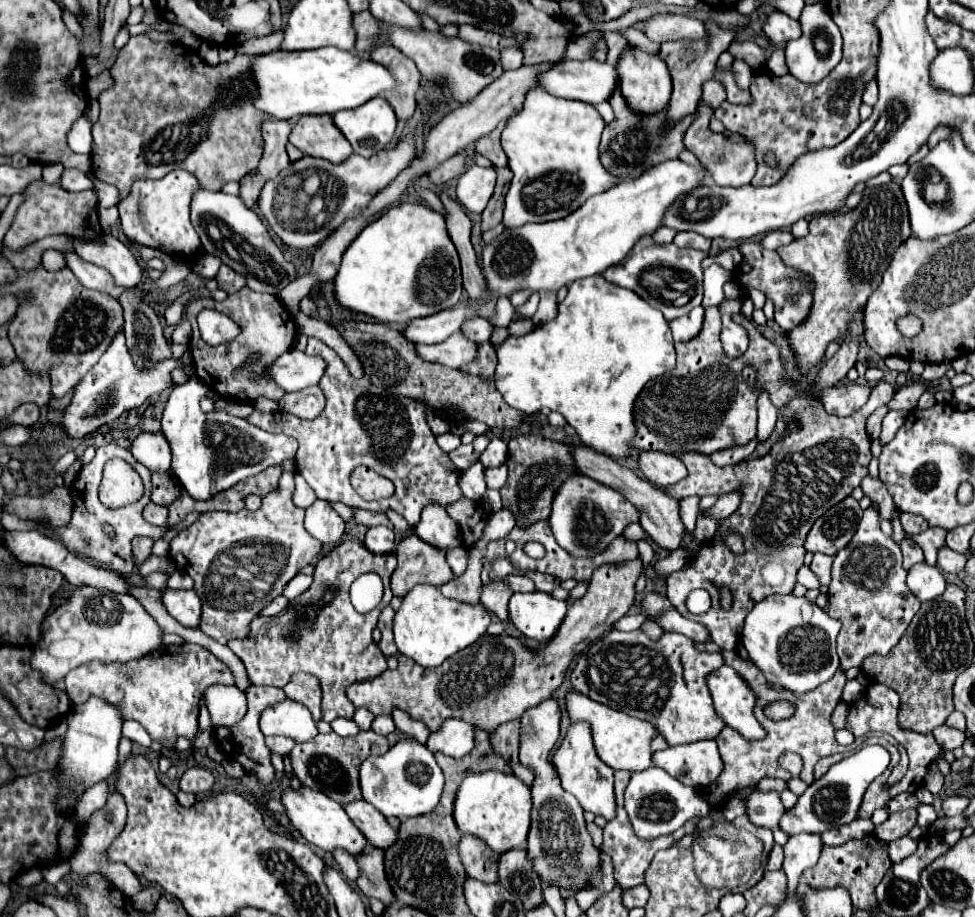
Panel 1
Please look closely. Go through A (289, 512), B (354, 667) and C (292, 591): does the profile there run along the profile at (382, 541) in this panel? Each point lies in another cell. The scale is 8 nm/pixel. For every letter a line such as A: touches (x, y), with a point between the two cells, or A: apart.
A: apart
B: touches (373, 552)
C: apart

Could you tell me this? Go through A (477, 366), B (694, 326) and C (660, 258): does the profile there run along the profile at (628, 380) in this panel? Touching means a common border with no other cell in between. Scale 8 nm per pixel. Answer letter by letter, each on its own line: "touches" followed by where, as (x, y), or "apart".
A: touches (497, 360)
B: touches (671, 331)
C: touches (636, 294)

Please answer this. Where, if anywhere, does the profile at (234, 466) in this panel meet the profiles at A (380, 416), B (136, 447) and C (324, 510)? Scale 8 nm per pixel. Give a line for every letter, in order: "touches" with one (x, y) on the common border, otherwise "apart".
A: touches (276, 433)
B: touches (169, 447)
C: apart

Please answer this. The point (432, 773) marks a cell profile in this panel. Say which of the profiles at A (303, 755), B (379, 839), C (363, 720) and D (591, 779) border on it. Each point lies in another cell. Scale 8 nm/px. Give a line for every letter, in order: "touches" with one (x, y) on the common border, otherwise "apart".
A: touches (360, 765)
B: touches (374, 807)
C: apart
D: apart

